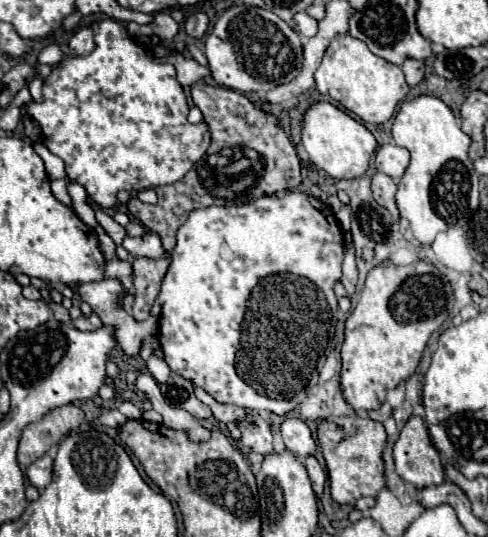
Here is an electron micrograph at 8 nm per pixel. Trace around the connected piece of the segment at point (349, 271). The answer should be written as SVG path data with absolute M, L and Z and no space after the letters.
M348 244L344 252L344 266L342 266L342 284L348 294L354 294L356 280L358 280L358 270L356 270L356 260L354 260L354 246Z

